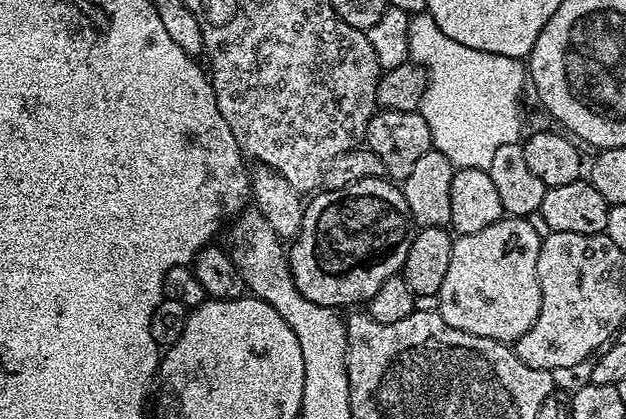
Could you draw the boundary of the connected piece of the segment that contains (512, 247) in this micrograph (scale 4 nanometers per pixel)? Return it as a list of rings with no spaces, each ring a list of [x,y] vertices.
[[[503,218],[476,230],[476,234],[458,236],[452,246],[452,258],[444,274],[444,286],[438,291],[438,311],[456,330],[503,342],[519,340],[540,314],[538,259],[543,237],[526,218]]]

